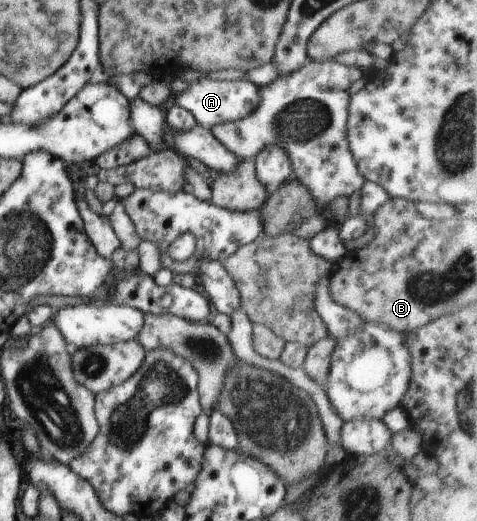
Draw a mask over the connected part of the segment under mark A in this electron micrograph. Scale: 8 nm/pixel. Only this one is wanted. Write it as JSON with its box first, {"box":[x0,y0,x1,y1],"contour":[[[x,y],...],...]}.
{"box":[174,79,260,129],"contour":[[[202,79],[186,88],[184,92],[174,94],[176,96],[174,102],[191,112],[198,125],[211,129],[217,124],[242,120],[248,114],[254,114],[254,110],[260,104],[260,92],[258,90],[260,87],[246,79],[238,79],[237,81]]]}

